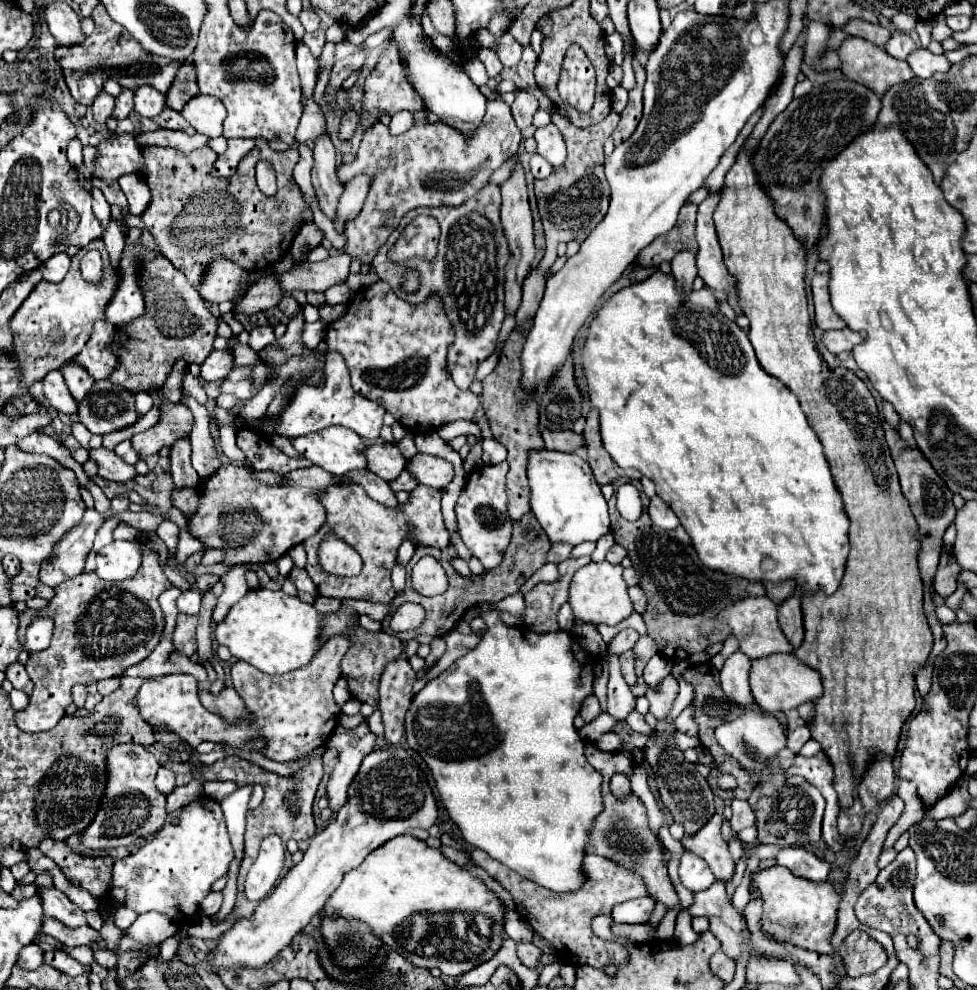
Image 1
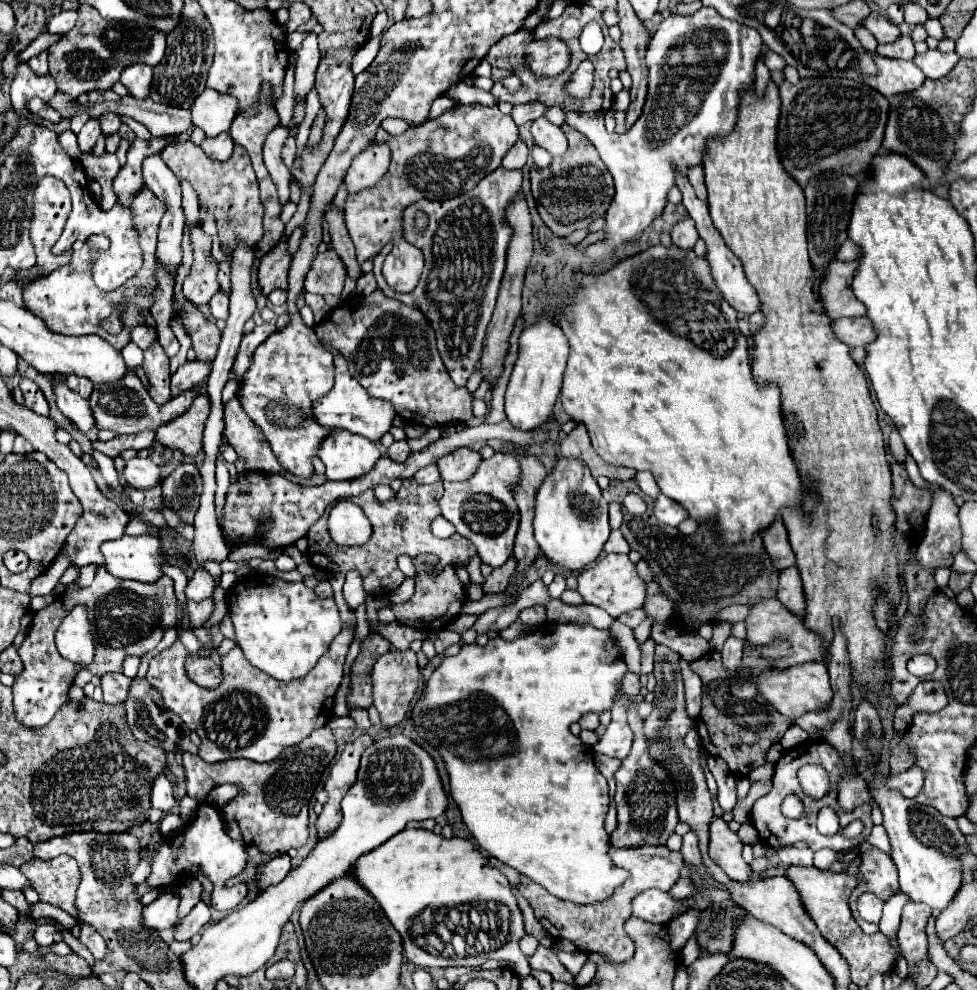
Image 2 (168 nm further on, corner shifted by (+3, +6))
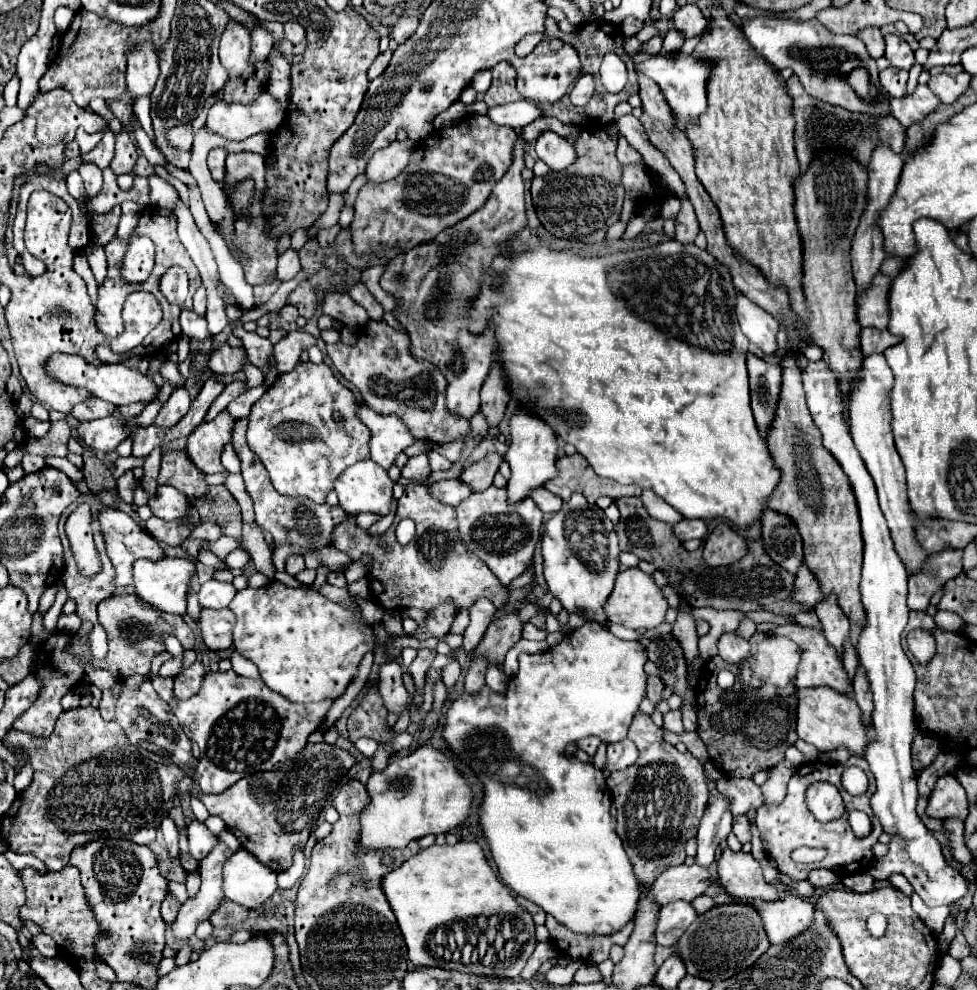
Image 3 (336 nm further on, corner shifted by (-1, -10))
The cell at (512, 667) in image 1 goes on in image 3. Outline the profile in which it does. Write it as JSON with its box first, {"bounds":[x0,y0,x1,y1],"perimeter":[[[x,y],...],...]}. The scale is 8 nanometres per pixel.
{"bounds":[440,622,646,934],"perimeter":[[[586,622],[582,628],[566,634],[560,644],[548,648],[542,654],[534,654],[534,656],[521,654],[520,672],[514,678],[510,678],[508,688],[504,692],[494,692],[488,686],[484,686],[482,690],[478,690],[474,694],[462,690],[460,696],[454,702],[450,702],[448,710],[444,712],[444,722],[440,726],[440,736],[448,744],[450,752],[456,758],[460,758],[466,766],[470,766],[474,776],[478,776],[478,780],[482,782],[484,798],[482,798],[482,804],[478,808],[478,816],[480,816],[480,826],[482,826],[484,840],[486,840],[486,844],[492,852],[492,860],[498,866],[498,874],[500,874],[502,882],[510,890],[514,890],[518,896],[542,906],[546,914],[552,914],[554,918],[558,918],[558,922],[566,924],[574,932],[586,932],[586,934],[590,934],[590,932],[598,932],[598,934],[616,932],[618,928],[622,928],[630,920],[630,916],[634,916],[638,900],[640,900],[638,878],[634,876],[634,872],[630,868],[630,860],[624,852],[622,840],[616,834],[616,822],[610,816],[612,794],[610,794],[610,788],[606,786],[604,772],[594,768],[594,764],[582,764],[576,756],[566,756],[564,750],[570,742],[576,742],[576,740],[586,738],[586,736],[600,736],[604,742],[620,742],[620,740],[626,738],[630,720],[634,718],[634,710],[638,710],[640,700],[646,694],[644,662],[646,662],[646,650],[640,642],[620,640],[614,634],[606,632],[602,626],[598,626],[596,622]]]}

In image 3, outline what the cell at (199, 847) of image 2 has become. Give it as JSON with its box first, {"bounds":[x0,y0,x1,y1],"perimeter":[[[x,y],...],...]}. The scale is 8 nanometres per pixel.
{"bounds":[222,850,276,908],"perimeter":[[[238,850],[234,856],[226,858],[222,868],[222,892],[226,898],[246,908],[260,908],[276,888],[276,874],[254,860],[250,852]]]}

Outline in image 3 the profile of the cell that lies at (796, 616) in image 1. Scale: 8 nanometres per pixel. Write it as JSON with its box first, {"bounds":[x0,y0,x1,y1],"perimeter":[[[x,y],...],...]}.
{"bounds":[792,566,822,610],"perimeter":[[[800,566],[798,574],[796,574],[794,590],[792,590],[792,600],[802,604],[802,606],[808,606],[810,610],[814,610],[814,606],[822,600],[818,582],[814,580],[814,576],[808,572],[806,566]]]}

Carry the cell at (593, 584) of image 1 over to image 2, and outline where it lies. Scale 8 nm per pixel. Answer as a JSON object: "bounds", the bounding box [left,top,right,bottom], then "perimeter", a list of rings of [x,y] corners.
{"bounds":[578,554,646,618],"perimeter":[[[606,554],[606,556],[600,556],[594,564],[590,564],[590,568],[580,572],[578,592],[582,594],[582,598],[588,604],[594,604],[594,606],[606,610],[610,616],[618,618],[624,612],[644,606],[646,582],[638,576],[636,564],[626,554]]]}

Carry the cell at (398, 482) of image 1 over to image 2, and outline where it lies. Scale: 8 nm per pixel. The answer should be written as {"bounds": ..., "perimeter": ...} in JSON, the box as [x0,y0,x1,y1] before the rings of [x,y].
{"bounds":[414,464,440,484],"perimeter":[[[432,464],[432,466],[422,468],[420,472],[416,472],[416,474],[414,474],[414,480],[416,480],[418,484],[434,484],[434,482],[438,482],[438,480],[440,480],[438,466],[436,466],[436,464]]]}

